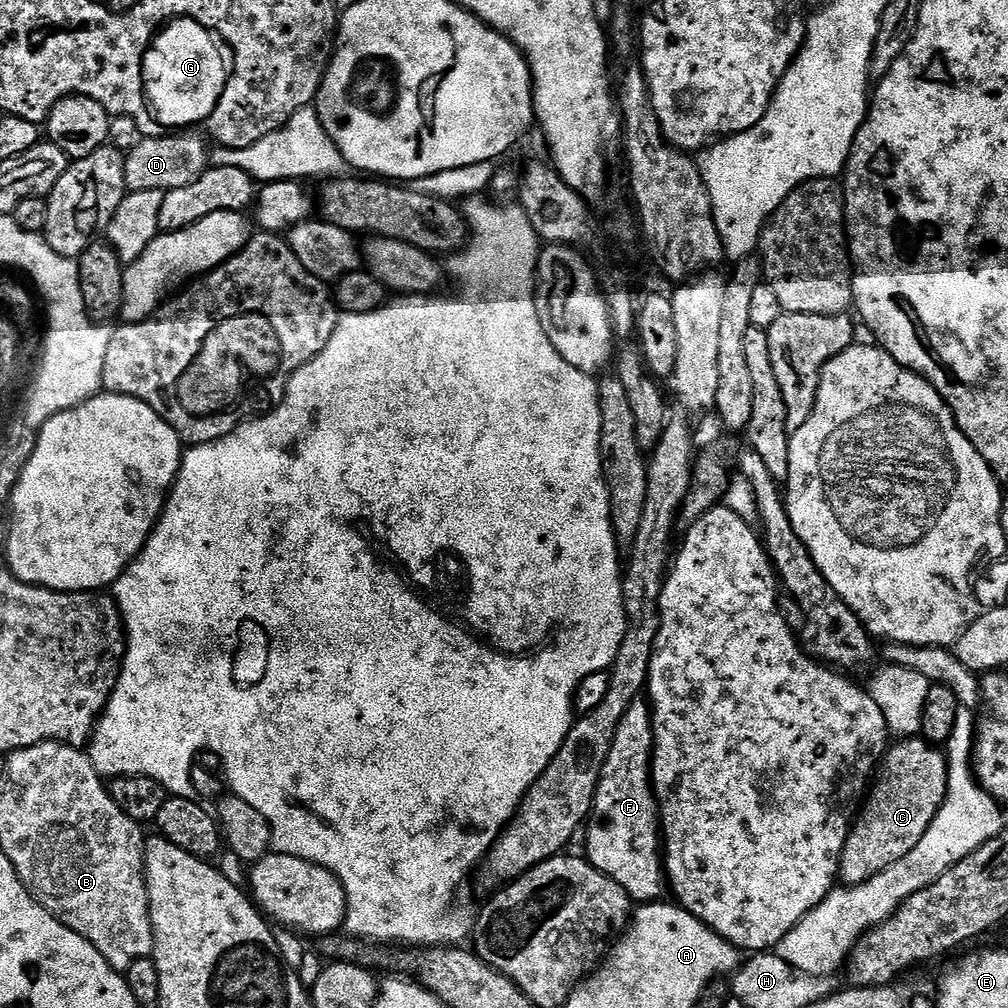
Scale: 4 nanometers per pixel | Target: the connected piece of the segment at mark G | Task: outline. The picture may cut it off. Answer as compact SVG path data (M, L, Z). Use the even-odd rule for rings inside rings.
M184 20L184 24L172 24L160 40L156 40L156 48L152 48L152 56L148 56L148 92L152 92L152 100L156 100L156 108L160 108L160 116L168 120L168 124L188 124L188 120L200 120L208 108L213 108L216 95L221 92L225 66L220 43L210 36L205 28Z

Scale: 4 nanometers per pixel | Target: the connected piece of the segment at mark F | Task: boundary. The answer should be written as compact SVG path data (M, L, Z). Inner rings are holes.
M647 699L630 702L618 730L614 746L606 754L606 766L598 782L592 814L586 821L586 859L606 873L636 902L656 902L666 892L662 863L662 836L658 831L658 805L652 791L652 709Z

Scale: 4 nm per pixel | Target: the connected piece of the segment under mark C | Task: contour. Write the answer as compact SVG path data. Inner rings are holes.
M923 738L897 739L885 751L874 776L874 783L855 817L846 846L840 855L840 871L838 880L845 887L852 887L882 874L886 866L894 866L918 842L922 842L922 834L930 830L930 822L934 822L936 811L942 806L942 802L948 793L948 757L937 745L928 743Z

